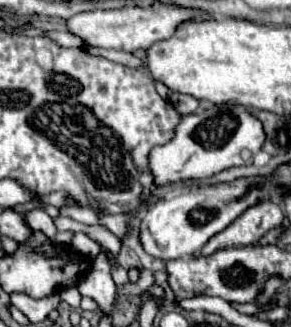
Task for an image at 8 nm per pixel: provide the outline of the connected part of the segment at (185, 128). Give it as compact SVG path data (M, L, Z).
M218 104L218 108L210 108L200 114L188 114L176 126L172 140L164 146L156 146L150 152L154 184L162 188L178 180L204 180L226 168L252 164L252 158L262 148L264 138L266 134L262 122L256 118L256 114L252 114L250 108L244 106Z

